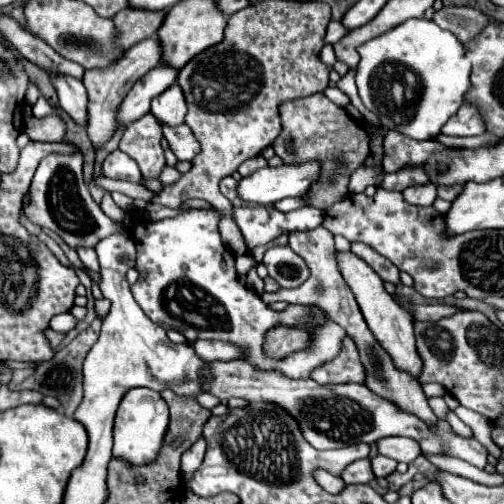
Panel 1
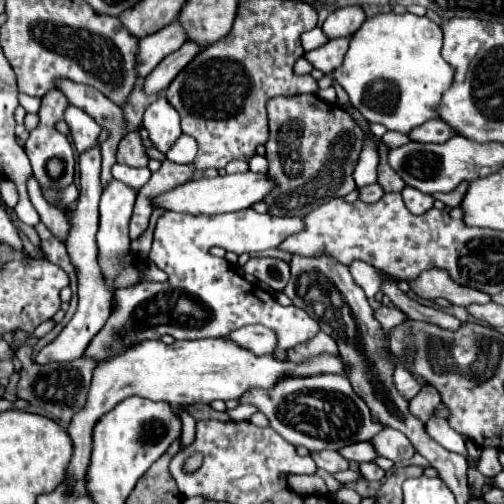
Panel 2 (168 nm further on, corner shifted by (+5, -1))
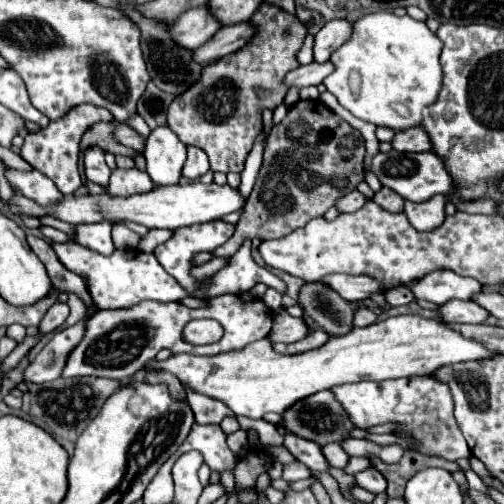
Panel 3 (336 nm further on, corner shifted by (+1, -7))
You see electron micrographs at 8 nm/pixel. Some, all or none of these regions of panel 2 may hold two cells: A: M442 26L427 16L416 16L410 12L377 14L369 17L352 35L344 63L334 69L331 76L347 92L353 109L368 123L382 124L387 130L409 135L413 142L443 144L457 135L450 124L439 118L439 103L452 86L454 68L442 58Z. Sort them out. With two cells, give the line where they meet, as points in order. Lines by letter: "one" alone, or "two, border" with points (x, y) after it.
A: two, border (438, 117), (433, 117), (416, 126), (409, 134)

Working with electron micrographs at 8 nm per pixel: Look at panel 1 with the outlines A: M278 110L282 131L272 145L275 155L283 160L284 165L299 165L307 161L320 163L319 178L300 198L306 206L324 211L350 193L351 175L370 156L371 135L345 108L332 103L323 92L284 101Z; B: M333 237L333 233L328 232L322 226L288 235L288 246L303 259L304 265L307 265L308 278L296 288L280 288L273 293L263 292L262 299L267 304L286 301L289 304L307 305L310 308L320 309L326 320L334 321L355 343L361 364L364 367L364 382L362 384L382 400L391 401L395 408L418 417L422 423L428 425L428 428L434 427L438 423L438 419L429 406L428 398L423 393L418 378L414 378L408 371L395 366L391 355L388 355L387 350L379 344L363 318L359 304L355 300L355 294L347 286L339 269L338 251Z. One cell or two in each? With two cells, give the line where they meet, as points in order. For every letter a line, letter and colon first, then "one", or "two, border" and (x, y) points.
A: one
B: one

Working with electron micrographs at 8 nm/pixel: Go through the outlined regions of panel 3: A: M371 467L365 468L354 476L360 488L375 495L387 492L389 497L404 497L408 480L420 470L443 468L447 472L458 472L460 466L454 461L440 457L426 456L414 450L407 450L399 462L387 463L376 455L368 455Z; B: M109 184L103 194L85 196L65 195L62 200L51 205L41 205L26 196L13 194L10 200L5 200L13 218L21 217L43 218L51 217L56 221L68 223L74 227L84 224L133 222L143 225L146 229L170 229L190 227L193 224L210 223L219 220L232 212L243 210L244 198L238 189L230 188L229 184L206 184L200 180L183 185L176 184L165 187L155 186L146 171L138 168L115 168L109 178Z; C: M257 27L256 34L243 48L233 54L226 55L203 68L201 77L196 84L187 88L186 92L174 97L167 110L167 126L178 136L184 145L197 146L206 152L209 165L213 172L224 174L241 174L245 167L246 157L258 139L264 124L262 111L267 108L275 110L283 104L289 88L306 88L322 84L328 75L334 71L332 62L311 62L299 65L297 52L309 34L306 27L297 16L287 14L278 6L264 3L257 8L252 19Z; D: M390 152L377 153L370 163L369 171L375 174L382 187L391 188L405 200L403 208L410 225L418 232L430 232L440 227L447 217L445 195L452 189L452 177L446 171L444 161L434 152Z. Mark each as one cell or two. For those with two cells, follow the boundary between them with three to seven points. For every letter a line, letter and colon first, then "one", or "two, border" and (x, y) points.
A: two, border (371, 467), (386, 481), (385, 490)
B: two, border (155, 186), (148, 191), (124, 196), (112, 195), (105, 191)
C: two, border (298, 64), (295, 68), (288, 71), (282, 80), (287, 89)
D: two, border (444, 195), (435, 194), (424, 201), (405, 201)

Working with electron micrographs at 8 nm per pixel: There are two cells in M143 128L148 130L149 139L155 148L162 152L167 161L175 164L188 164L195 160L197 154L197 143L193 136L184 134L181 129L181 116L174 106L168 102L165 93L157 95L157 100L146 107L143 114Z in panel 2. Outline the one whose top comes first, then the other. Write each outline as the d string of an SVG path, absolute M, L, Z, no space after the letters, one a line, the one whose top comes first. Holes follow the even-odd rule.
M165 93L157 95L157 100L146 107L142 126L148 130L149 139L154 147L164 155L183 133L181 116L168 102Z
M182 133L182 135L177 138L174 145L168 149L165 157L167 161L175 164L188 164L195 160L197 154L197 143L193 136Z

